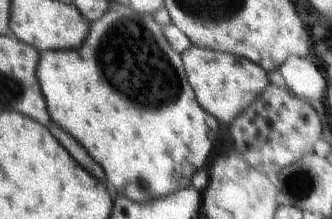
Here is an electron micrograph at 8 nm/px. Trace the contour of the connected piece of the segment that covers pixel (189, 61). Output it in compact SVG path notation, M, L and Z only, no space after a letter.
M192 45L180 56L199 105L221 124L229 125L270 83L267 72L257 63L230 53Z

